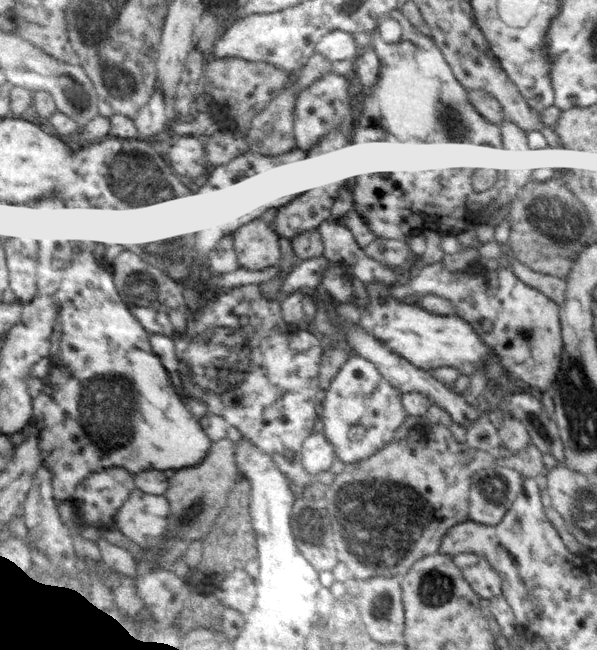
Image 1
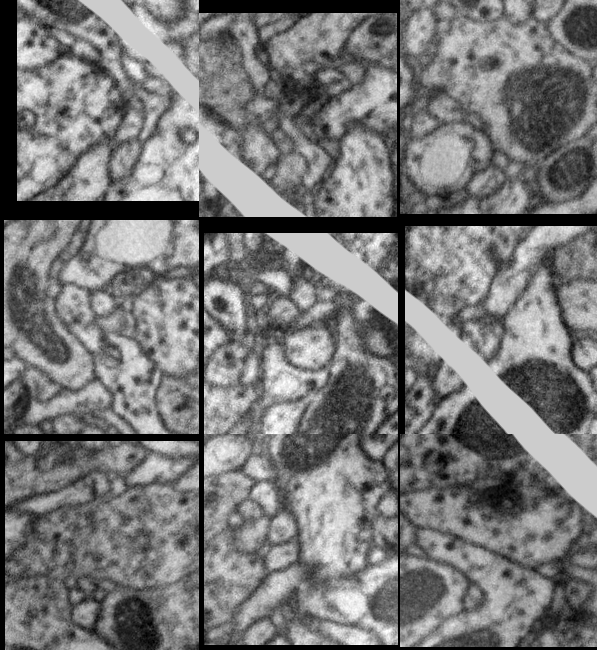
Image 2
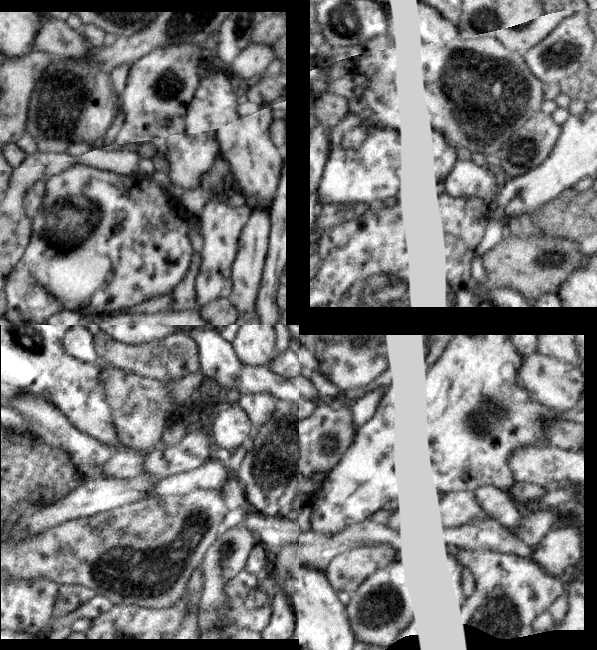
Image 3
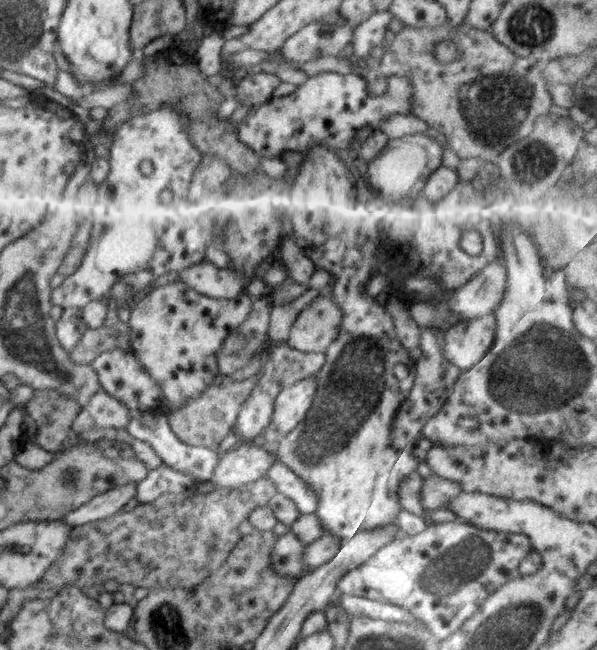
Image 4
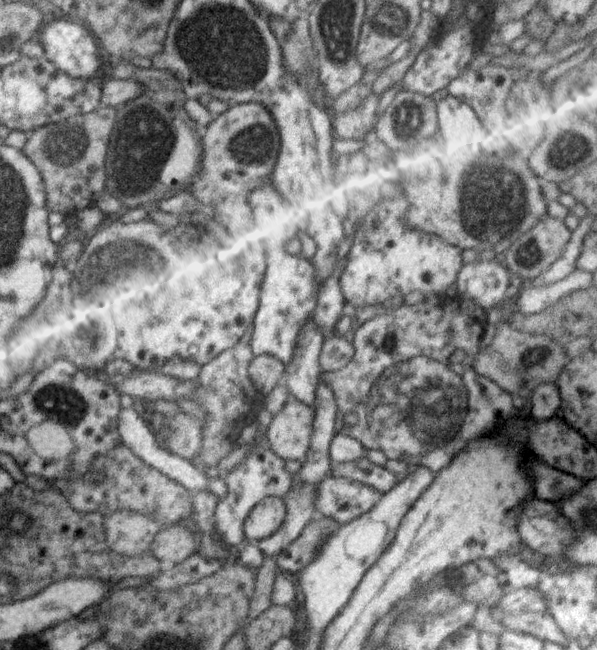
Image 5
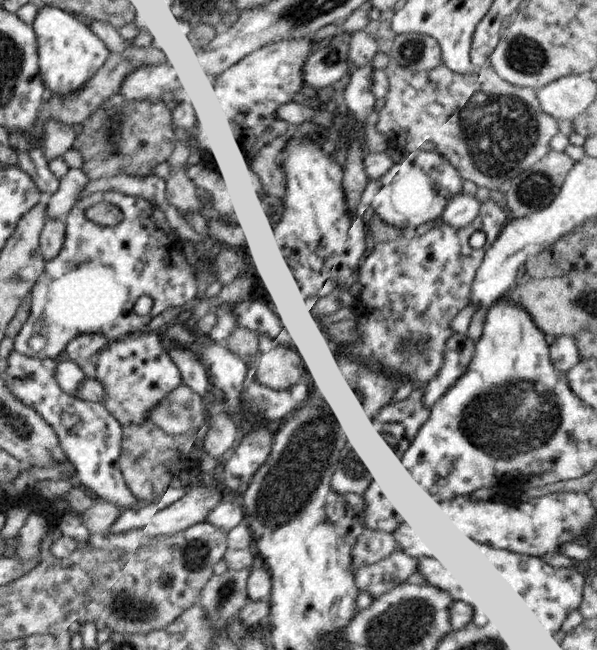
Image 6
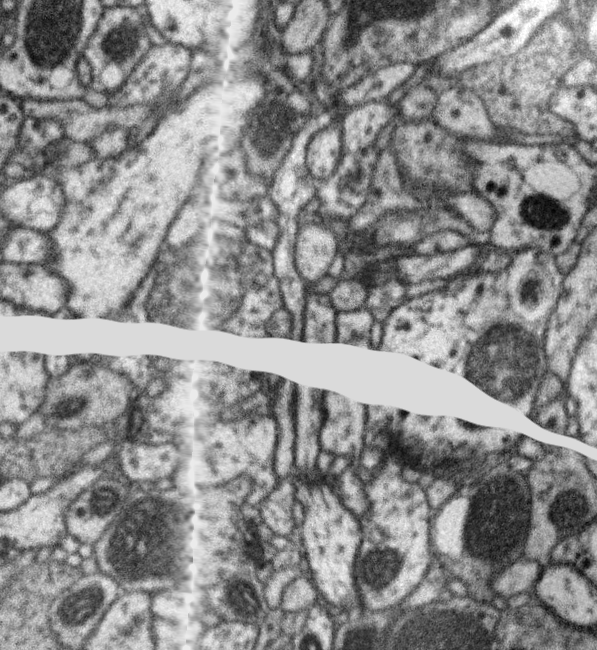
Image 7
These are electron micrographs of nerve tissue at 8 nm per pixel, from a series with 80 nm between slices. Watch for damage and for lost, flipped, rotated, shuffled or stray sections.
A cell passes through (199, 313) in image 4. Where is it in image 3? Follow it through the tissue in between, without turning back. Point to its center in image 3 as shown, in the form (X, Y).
(134, 329)

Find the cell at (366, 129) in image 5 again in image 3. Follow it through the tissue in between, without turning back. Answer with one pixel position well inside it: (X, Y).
(255, 60)

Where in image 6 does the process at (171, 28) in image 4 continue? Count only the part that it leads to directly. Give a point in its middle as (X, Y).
(73, 110)

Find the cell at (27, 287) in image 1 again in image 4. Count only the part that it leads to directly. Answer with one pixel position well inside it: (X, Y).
(439, 491)

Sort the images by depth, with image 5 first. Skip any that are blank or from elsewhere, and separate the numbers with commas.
5, 7, 3, 1, 6, 2, 4

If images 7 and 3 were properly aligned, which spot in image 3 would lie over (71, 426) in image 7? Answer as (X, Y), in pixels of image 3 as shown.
(539, 239)

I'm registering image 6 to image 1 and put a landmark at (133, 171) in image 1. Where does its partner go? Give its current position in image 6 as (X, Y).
(277, 506)

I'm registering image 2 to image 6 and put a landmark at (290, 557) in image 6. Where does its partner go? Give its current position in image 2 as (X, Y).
(310, 514)

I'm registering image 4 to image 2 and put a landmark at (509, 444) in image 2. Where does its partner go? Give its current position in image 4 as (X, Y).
(543, 403)

